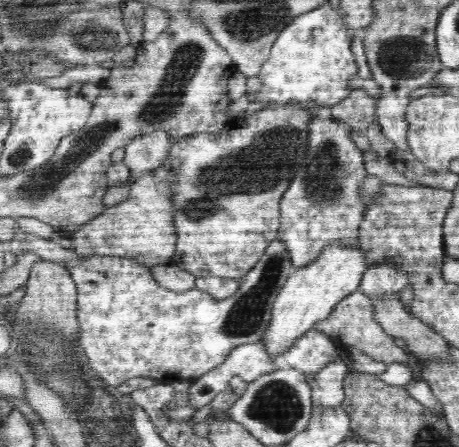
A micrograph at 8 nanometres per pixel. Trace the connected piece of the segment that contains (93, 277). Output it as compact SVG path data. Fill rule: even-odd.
M277 235L261 259L242 278L243 283L235 295L221 300L196 286L181 292L167 289L152 276L152 267L145 266L136 258L105 254L77 255L68 270L77 288L76 318L80 347L97 377L107 385L118 387L132 377L150 377L159 384L196 379L223 364L237 346L261 342L271 323L277 295L294 269L289 250Z

